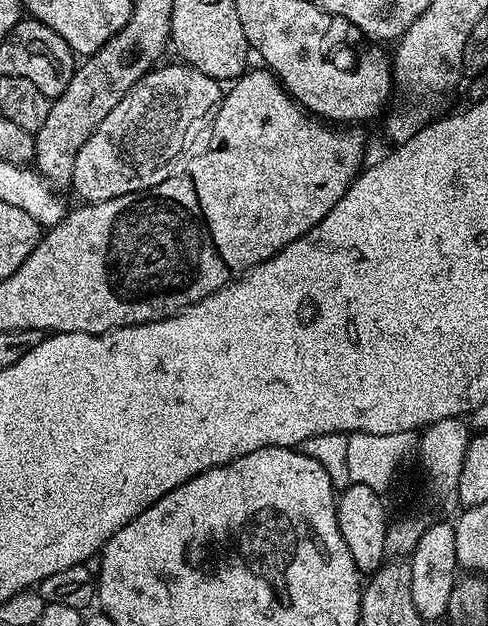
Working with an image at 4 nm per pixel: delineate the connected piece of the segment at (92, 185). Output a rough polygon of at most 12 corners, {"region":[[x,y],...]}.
{"region":[[155,67],[74,159],[95,204],[146,192],[214,123],[224,88]]}

